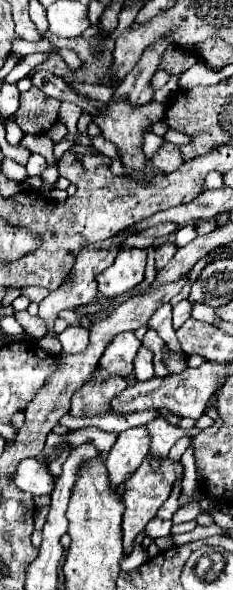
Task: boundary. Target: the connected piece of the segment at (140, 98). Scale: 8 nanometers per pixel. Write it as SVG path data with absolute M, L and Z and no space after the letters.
M154 45L154 49L146 49L146 53L142 55L142 61L116 87L114 97L128 99L128 103L134 107L146 105L154 93L150 87L150 79L158 69L158 61L160 61L164 49L166 49L166 45Z

